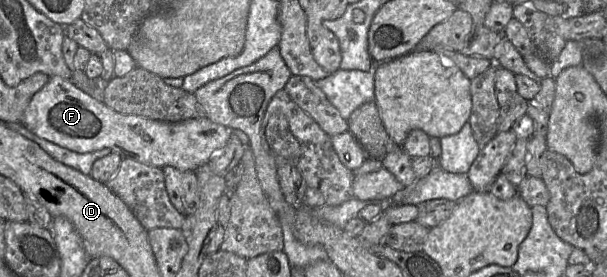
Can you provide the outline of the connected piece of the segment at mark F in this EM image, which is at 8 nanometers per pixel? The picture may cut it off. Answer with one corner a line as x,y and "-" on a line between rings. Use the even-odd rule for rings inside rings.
59,76
50,77
48,83
32,97
24,112
22,124
38,137
73,152
83,154
108,148
123,158
132,158
149,166
158,168
172,166
188,171
195,171
208,163
210,158
226,145
233,130
212,122
206,116
170,123
137,115
121,114
84,93
71,80

